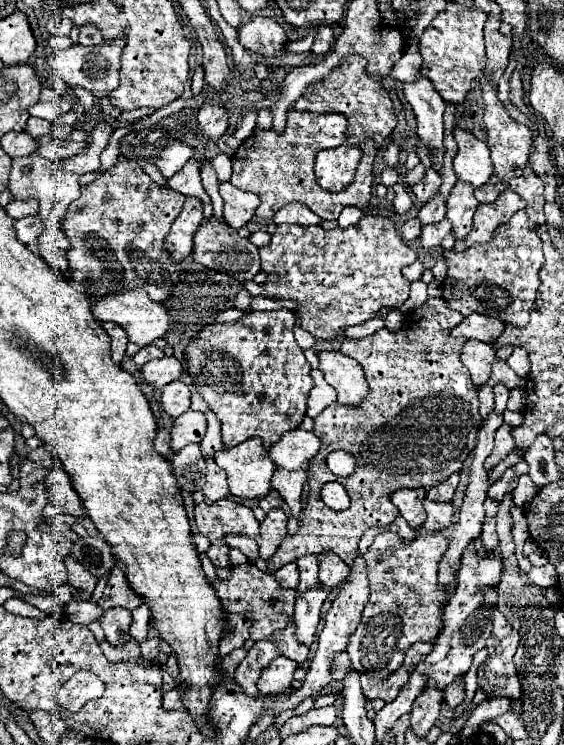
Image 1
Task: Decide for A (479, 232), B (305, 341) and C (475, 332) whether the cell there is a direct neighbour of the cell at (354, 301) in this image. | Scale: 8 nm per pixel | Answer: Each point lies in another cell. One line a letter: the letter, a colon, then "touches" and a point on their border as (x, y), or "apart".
A: apart
B: touches (306, 330)
C: apart

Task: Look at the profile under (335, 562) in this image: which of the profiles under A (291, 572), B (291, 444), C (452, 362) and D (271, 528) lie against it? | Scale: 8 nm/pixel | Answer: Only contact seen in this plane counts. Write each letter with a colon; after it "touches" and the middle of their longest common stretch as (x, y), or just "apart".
A: apart
B: apart
C: touches (335, 554)
D: apart

